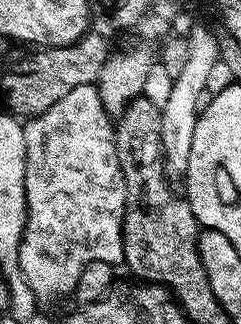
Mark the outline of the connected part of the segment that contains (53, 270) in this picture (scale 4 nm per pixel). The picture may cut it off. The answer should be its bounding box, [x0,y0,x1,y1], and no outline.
[18,84,126,305]

